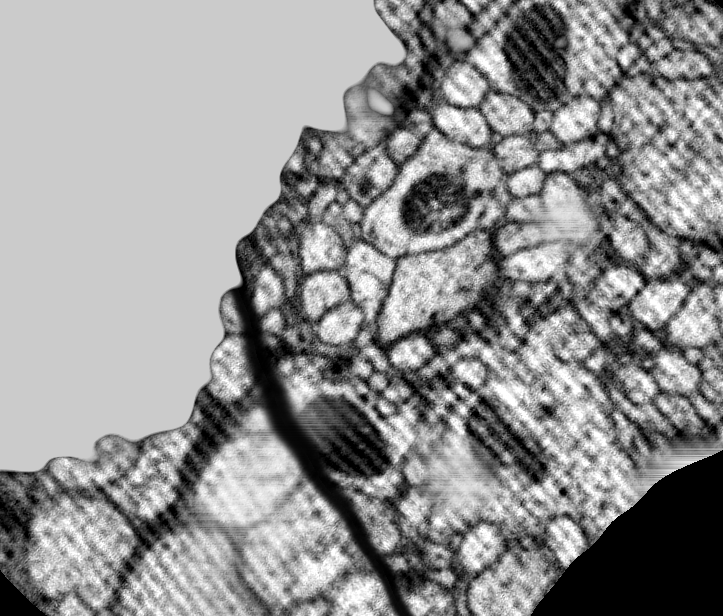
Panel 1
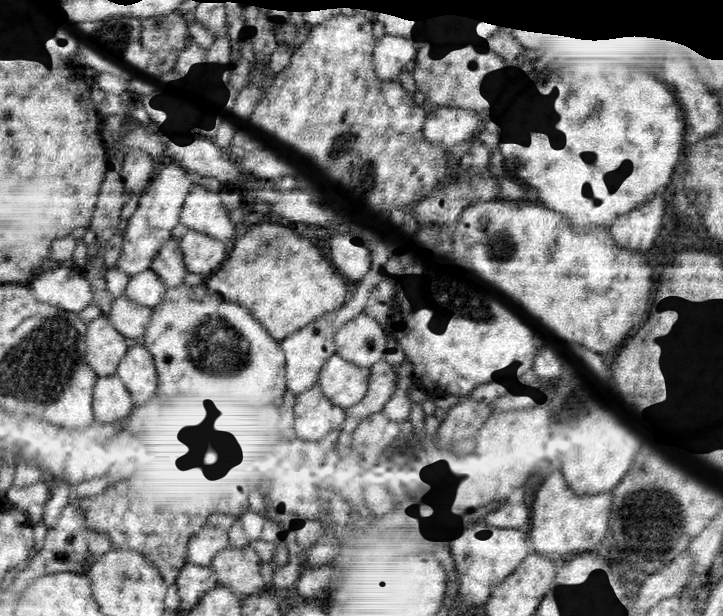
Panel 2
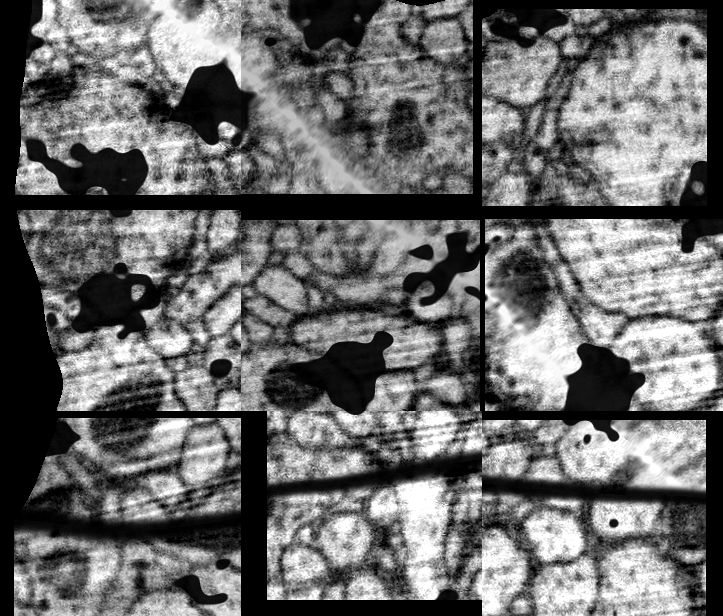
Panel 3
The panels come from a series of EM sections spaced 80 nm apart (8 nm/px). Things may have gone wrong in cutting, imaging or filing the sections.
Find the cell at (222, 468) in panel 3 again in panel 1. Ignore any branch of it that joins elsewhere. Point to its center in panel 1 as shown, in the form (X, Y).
(461, 86)

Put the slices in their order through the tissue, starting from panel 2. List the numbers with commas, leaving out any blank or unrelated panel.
2, 1, 3

